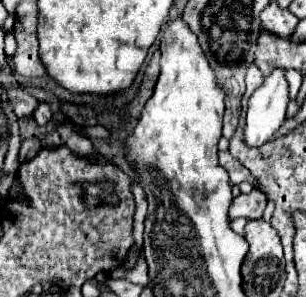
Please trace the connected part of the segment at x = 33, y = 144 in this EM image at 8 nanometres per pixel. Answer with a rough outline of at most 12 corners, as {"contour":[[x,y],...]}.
{"contour":[[35,137],[22,141],[19,150],[20,166],[42,149]]}

